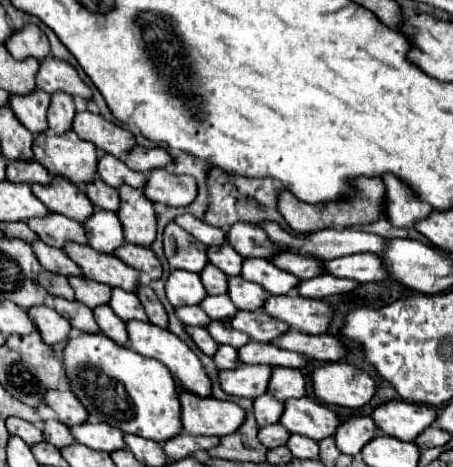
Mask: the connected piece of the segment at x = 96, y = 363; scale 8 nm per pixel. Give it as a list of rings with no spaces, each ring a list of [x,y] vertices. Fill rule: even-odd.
[[[73,334],[63,356],[71,392],[87,408],[91,420],[111,424],[127,434],[137,434],[159,444],[183,430],[177,384],[171,380],[171,372],[157,360],[119,346],[101,334]]]

